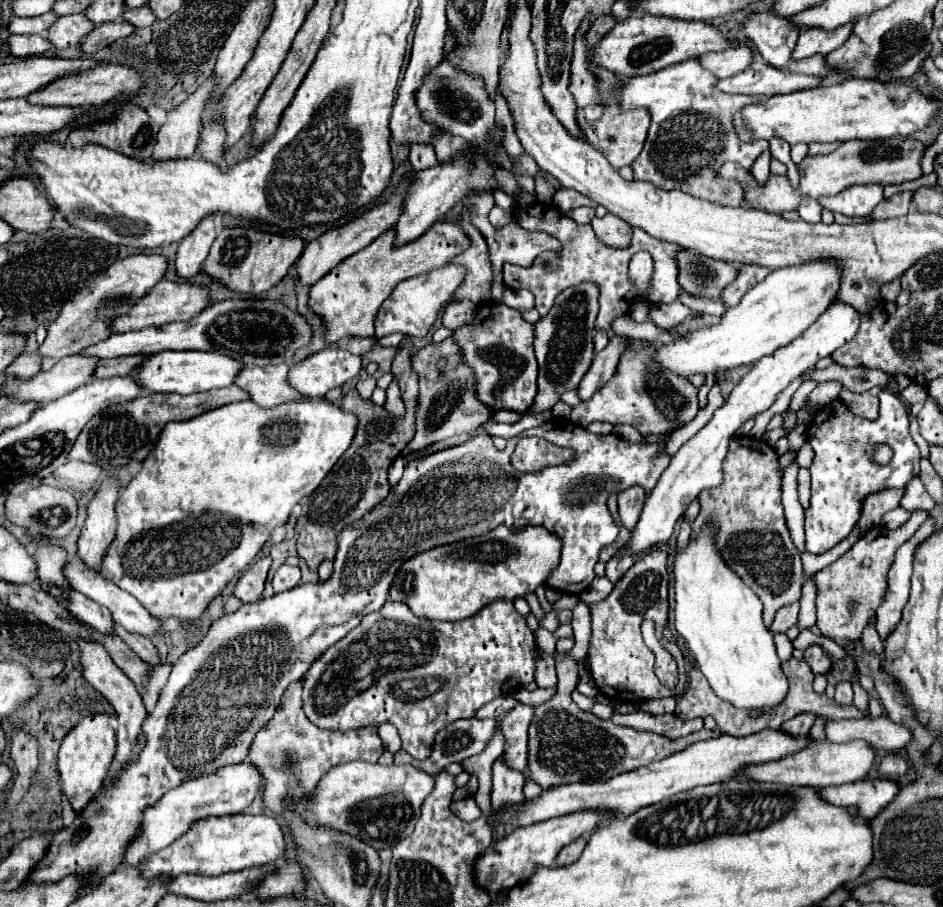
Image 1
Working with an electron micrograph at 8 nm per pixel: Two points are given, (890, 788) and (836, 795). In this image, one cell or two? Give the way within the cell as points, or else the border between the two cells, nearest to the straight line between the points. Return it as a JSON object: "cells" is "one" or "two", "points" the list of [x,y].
{"cells":"one","points":[[884,795]]}

